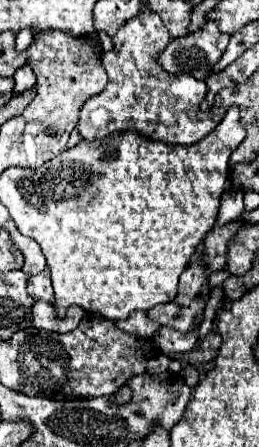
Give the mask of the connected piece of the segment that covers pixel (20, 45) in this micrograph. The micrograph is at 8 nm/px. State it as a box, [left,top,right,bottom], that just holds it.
[16,27,33,52]

